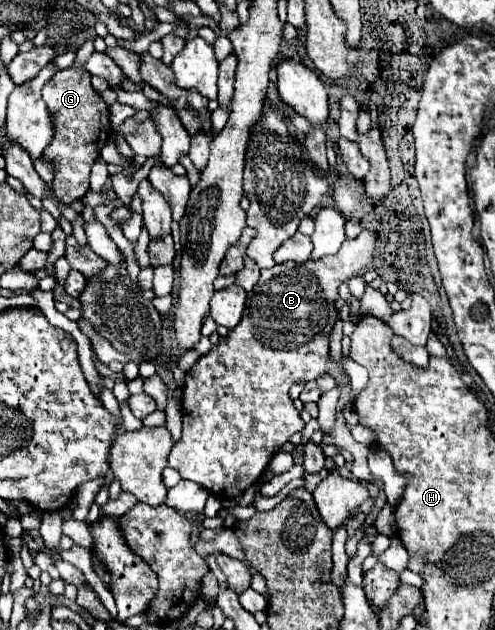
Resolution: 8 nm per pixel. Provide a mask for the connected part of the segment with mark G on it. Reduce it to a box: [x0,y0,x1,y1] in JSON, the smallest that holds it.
[42,68,110,204]

